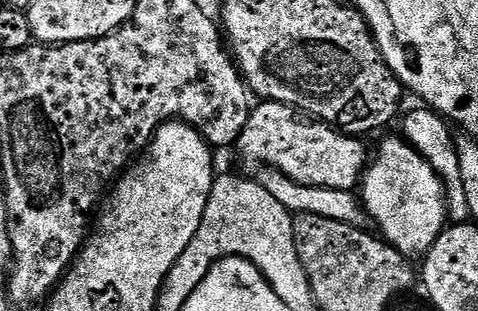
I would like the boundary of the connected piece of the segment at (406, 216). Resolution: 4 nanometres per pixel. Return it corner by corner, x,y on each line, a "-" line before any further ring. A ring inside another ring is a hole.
404,138
381,142
380,149
374,152
374,159
367,165
358,196
367,219
376,223
375,231
384,243
406,257
423,257
446,227
448,208
445,204
444,184

